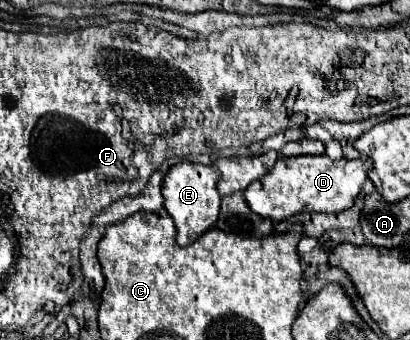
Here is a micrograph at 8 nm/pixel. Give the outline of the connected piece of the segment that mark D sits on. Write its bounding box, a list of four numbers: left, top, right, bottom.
[243,155,371,223]

